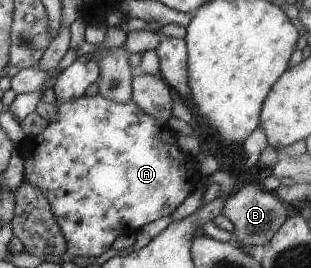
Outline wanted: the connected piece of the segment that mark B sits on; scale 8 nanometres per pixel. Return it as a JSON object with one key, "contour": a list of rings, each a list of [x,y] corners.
{"contour":[[[259,184],[244,185],[230,194],[224,201],[220,213],[232,223],[232,240],[241,248],[264,245],[287,218],[285,203],[274,192],[264,190]]]}

